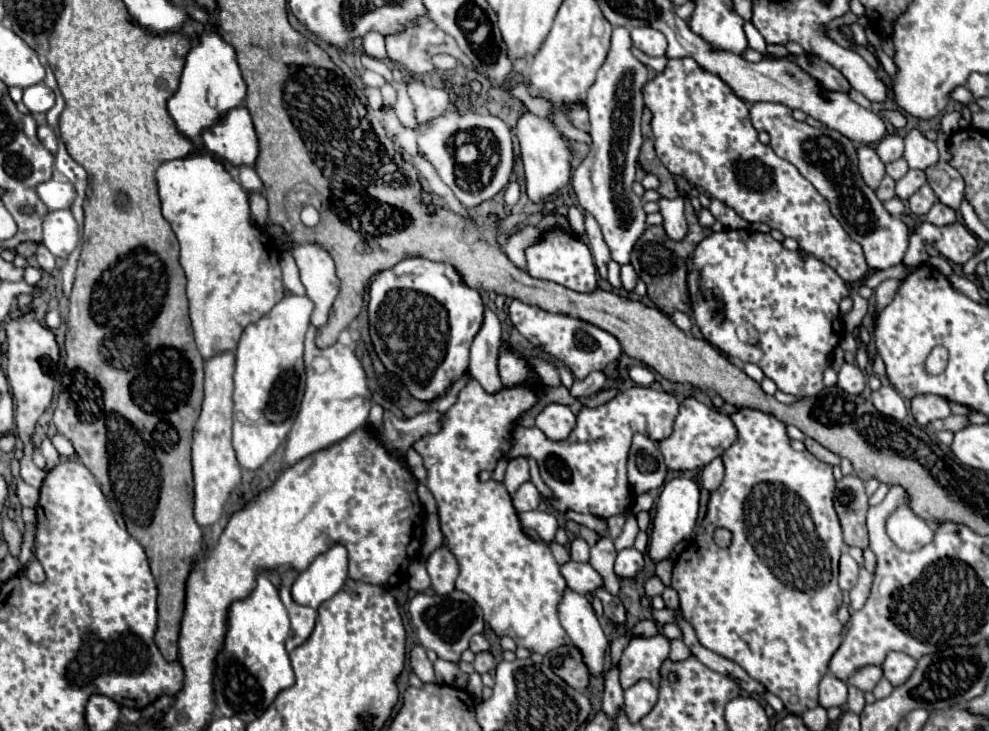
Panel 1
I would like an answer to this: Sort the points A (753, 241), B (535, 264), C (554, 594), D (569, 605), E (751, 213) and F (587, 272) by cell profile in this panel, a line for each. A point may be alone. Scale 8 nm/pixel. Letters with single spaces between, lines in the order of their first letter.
A
B F
C
D
E

